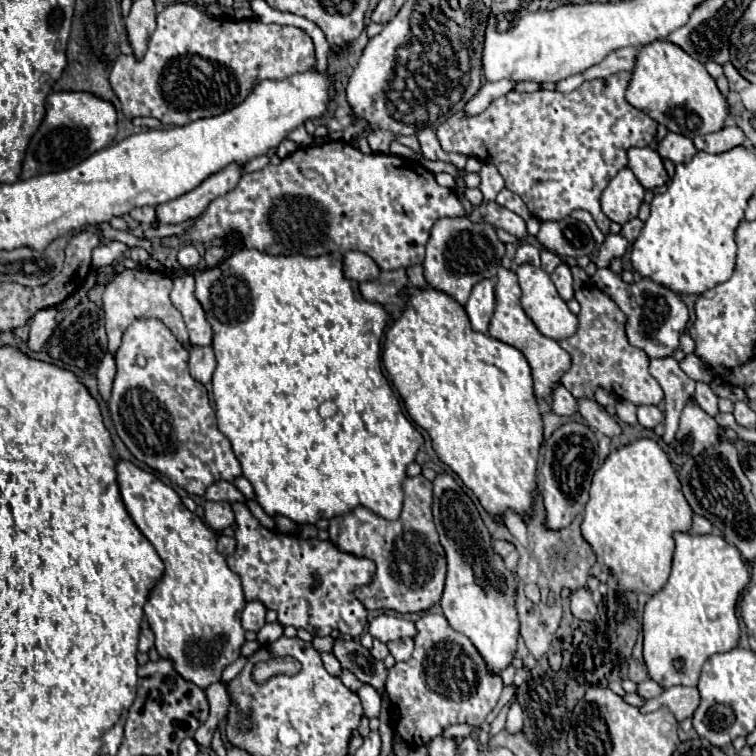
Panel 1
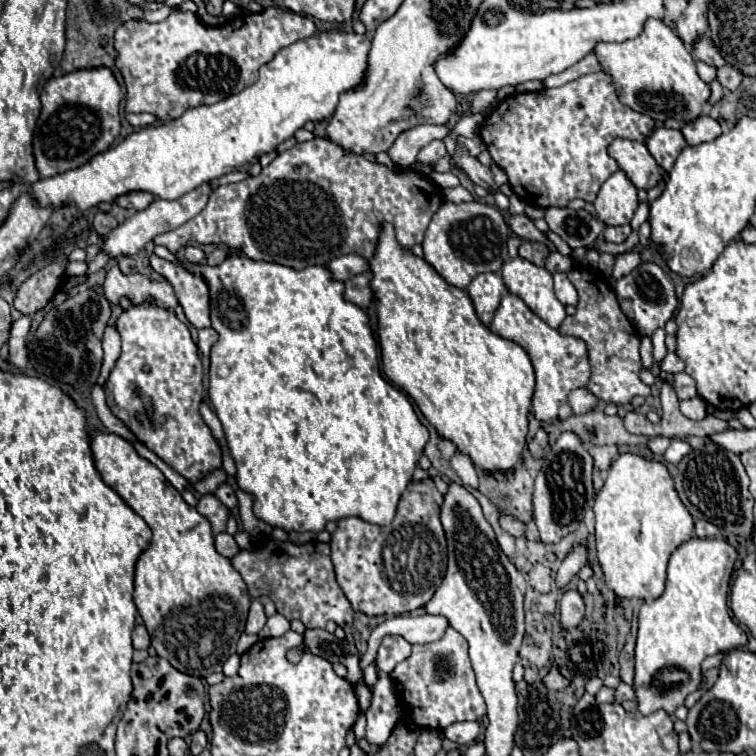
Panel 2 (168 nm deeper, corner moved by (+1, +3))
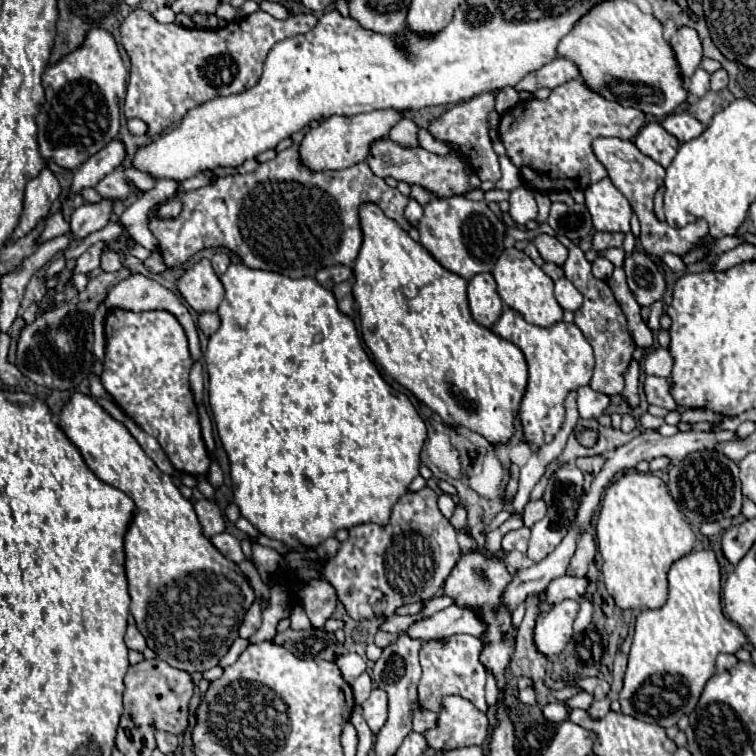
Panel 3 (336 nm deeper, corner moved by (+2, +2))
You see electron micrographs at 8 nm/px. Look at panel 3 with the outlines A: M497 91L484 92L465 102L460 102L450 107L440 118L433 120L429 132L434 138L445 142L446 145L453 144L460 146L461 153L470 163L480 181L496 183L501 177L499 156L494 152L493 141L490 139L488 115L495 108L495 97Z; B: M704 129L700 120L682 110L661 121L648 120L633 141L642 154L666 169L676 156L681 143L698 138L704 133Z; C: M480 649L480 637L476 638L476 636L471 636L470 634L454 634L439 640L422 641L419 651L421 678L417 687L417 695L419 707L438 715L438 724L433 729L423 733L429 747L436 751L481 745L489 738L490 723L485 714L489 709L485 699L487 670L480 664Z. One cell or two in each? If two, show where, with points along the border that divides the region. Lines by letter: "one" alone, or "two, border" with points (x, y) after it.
A: one
B: two, border (659, 121), (669, 132), (680, 143)
C: two, border (438, 713), (442, 700), (451, 694), (465, 697), (484, 713)

